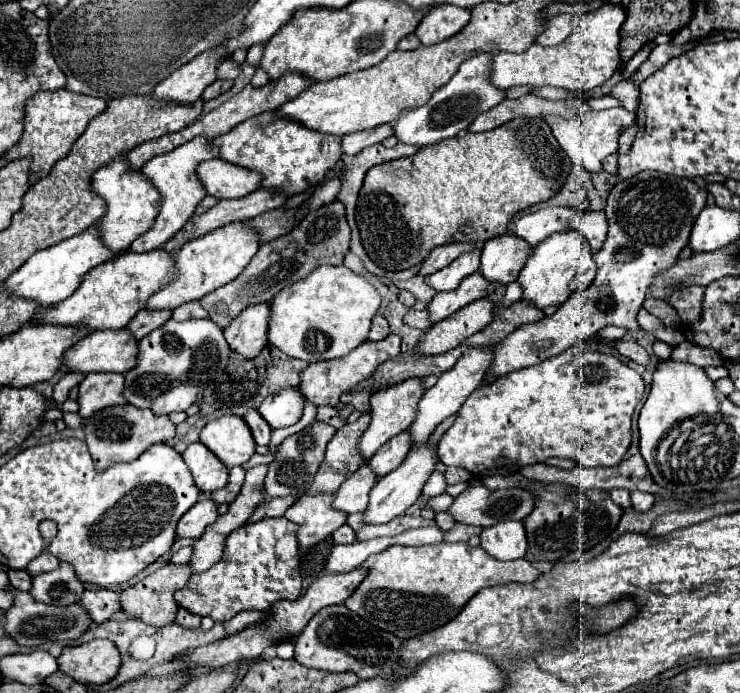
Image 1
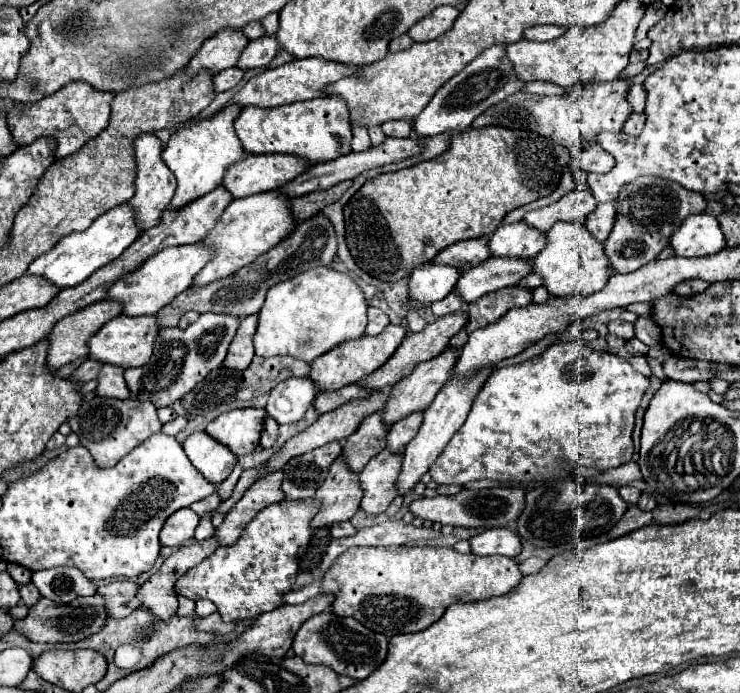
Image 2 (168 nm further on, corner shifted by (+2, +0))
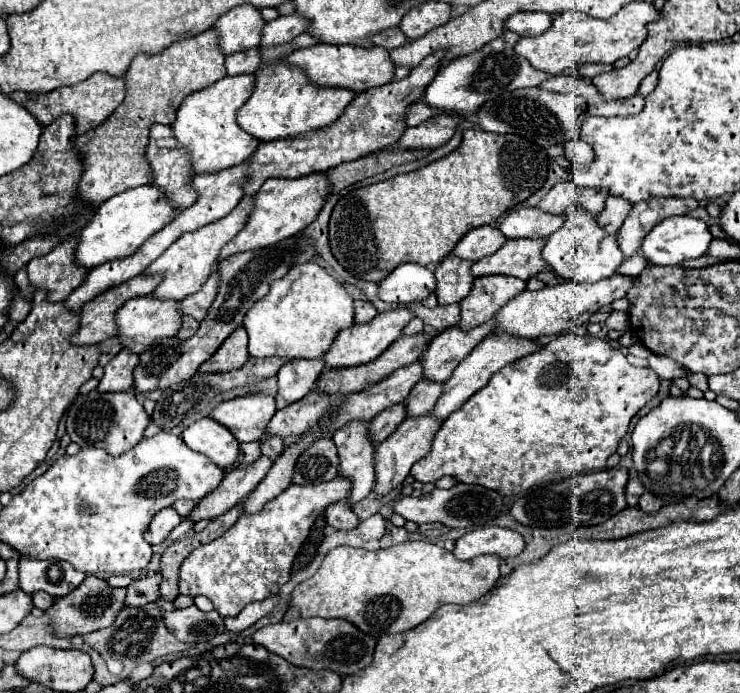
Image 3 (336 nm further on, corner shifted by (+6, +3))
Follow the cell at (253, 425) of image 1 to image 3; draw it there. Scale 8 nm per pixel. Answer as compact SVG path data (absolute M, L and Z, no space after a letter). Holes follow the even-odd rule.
M275 436L263 440L261 442L261 452L263 452L263 456L267 456L271 460L277 460L283 454L283 440L275 438Z

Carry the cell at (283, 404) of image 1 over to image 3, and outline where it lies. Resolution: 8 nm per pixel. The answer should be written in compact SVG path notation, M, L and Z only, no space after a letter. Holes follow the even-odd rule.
M293 358L281 366L279 378L279 394L285 402L293 404L303 398L307 392L315 388L315 382L323 370L323 358L307 360L307 358Z

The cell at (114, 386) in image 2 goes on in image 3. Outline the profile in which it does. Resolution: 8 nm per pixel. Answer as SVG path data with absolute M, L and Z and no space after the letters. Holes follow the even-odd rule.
M121 350L107 366L99 382L99 392L127 392L133 386L133 368L139 364L139 356L131 350Z

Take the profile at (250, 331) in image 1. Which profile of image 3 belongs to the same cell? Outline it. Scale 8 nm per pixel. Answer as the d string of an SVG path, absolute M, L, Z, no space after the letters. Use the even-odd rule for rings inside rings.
M237 328L217 350L215 356L211 356L203 366L199 366L199 372L231 372L239 370L249 360L247 352L247 332L243 328Z

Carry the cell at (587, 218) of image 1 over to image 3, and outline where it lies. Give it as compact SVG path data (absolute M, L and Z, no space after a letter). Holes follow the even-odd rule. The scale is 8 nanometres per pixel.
M609 196L605 210L597 216L597 222L607 232L615 234L621 228L621 224L625 222L625 218L631 212L631 208L633 208L633 202L629 202L625 198L619 198L619 196Z

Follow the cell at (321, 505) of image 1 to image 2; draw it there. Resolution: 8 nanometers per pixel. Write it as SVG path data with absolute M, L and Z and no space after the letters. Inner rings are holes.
M337 457L335 463L329 467L323 485L309 499L319 503L319 511L313 517L311 527L321 529L333 523L349 521L357 513L361 497L363 493L359 493L357 475L347 469L341 457Z

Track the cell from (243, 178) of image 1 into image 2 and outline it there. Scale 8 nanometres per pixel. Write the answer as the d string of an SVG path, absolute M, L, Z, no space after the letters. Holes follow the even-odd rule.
M245 157L235 165L227 167L221 187L225 187L233 199L243 199L249 195L273 191L279 185L285 185L287 181L291 181L295 173L303 173L303 169L309 169L309 165L299 165L299 161L293 161L291 157Z

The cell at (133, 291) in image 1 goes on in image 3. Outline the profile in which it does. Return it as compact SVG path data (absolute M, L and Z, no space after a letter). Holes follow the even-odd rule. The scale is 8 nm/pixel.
M245 196L239 206L235 206L235 210L231 214L227 214L227 218L221 218L217 222L211 222L211 226L203 226L195 232L187 232L181 238L177 238L167 252L163 252L155 262L151 262L151 266L147 266L145 274L163 274L163 282L155 288L153 296L157 298L173 298L173 300L181 300L189 294L195 294L205 280L211 276L219 252L221 248L235 238L235 234L239 234L239 230L243 230L249 214L253 210L253 196Z

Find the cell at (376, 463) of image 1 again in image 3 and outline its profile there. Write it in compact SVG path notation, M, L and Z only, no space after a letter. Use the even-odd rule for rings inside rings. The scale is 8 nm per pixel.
M421 380L417 386L411 390L409 398L405 400L409 416L423 416L429 414L441 396L443 382L433 382L433 380Z

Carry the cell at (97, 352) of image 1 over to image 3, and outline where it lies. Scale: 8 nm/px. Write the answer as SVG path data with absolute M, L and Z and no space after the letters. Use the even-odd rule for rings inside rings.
M151 294L131 298L117 312L117 326L119 326L121 344L125 348L133 350L135 354L141 354L147 348L157 346L163 338L177 336L177 332L181 328L181 320L183 320L183 312L181 312L179 300L159 300Z

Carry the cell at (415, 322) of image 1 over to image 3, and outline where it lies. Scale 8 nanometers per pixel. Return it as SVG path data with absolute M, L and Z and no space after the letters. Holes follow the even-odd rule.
M449 254L437 268L435 268L435 278L437 278L437 298L441 306L461 302L473 284L471 276L471 266L473 260L463 260L453 254Z

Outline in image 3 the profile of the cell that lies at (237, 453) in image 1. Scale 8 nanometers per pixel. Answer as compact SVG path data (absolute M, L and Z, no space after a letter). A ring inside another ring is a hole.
M247 394L221 402L211 418L227 426L239 442L255 442L277 412L275 398L269 394Z

